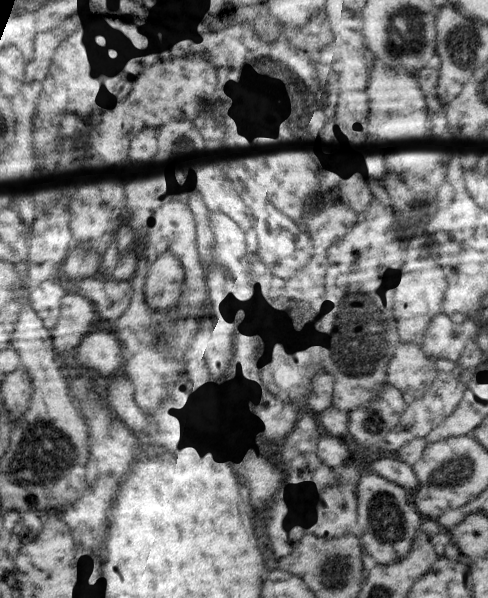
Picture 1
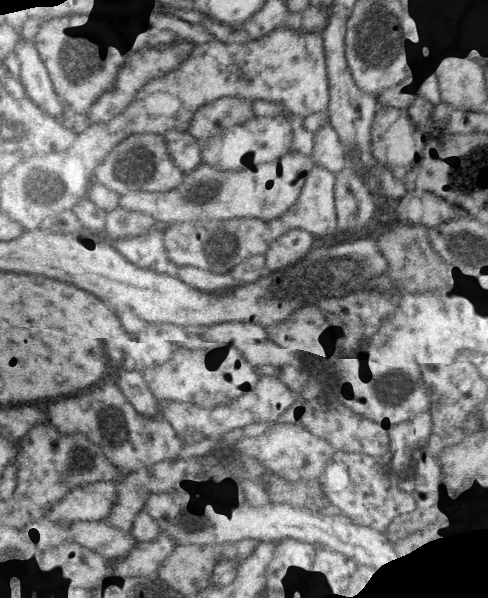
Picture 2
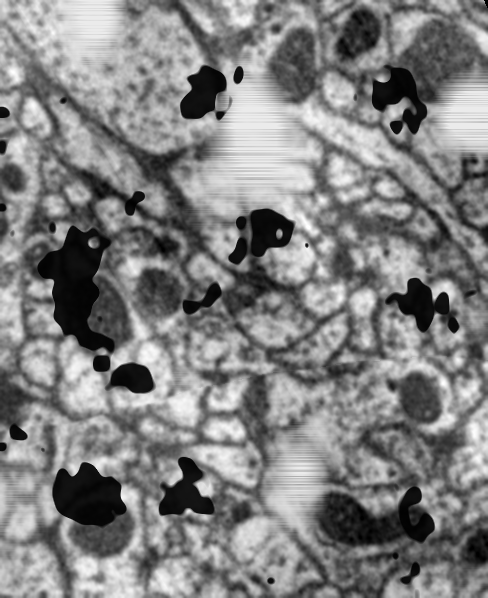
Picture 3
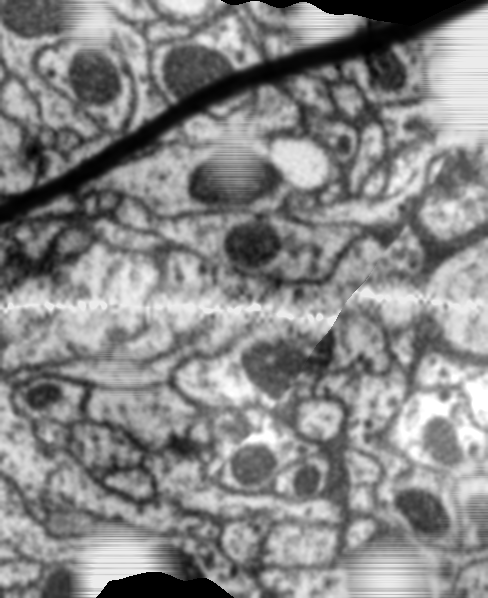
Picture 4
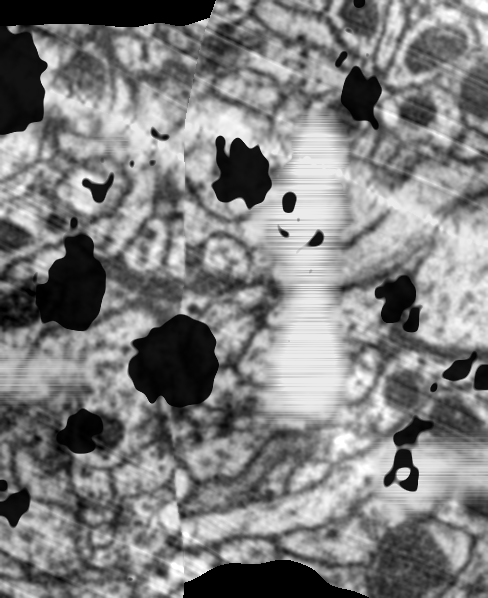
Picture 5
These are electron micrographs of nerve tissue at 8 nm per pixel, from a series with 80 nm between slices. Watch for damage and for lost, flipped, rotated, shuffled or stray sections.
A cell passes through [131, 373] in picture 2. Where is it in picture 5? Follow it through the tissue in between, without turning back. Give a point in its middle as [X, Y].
[364, 371]

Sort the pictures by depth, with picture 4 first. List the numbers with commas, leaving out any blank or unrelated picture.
4, 1, 3, 5, 2

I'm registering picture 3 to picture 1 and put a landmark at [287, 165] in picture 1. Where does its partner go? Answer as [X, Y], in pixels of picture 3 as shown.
[297, 408]

